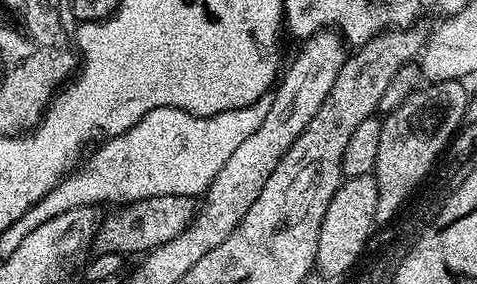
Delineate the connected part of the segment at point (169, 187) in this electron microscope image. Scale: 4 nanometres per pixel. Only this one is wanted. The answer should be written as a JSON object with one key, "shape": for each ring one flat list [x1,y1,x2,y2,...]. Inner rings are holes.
{"shape":[[263,99,243,109,233,109,211,117,197,117,188,111,172,107,160,107,148,111,148,115,140,119,140,123,136,123,119,137,109,138,105,142,107,145,99,153,91,155,90,162,86,166,83,164,77,171,69,174,58,188,44,195,37,204,30,205,23,217,30,217,30,221,34,221,34,225,40,227,38,221,42,223,42,217,50,218,50,213,60,215,58,209,72,211,85,205,98,207,101,201,129,203,160,195,184,195,197,198,210,188,214,176,218,174,220,167,224,167,224,163,228,163,232,151,236,151,236,147,240,147,240,143,244,143,248,135,260,131,260,123,264,123,264,115,268,115,269,106,269,100]]}

